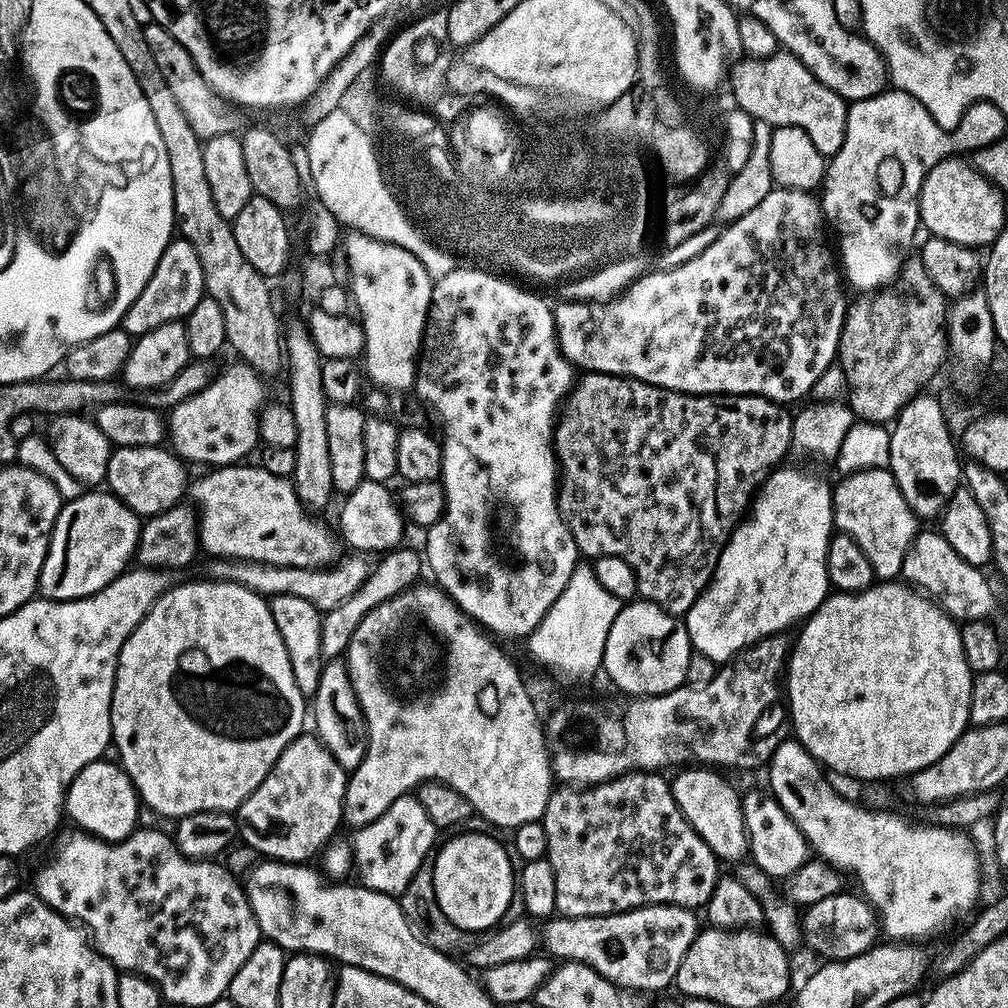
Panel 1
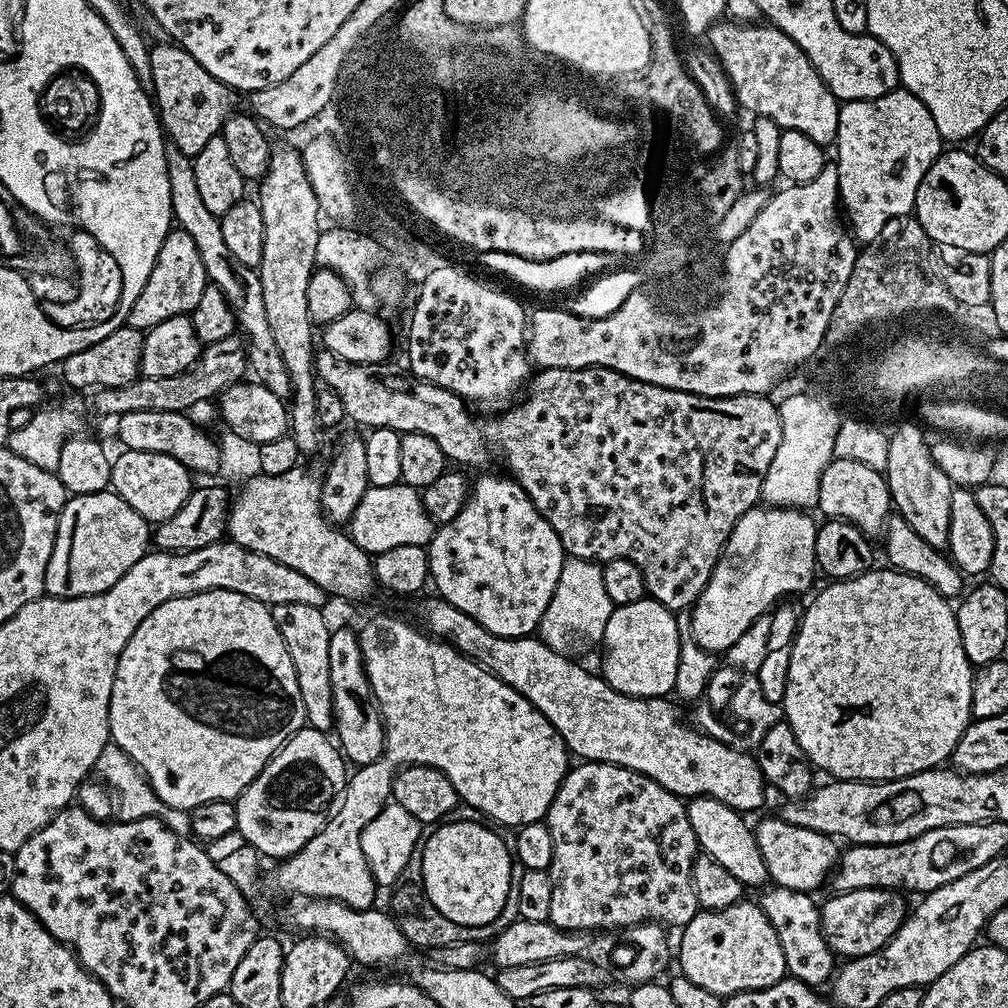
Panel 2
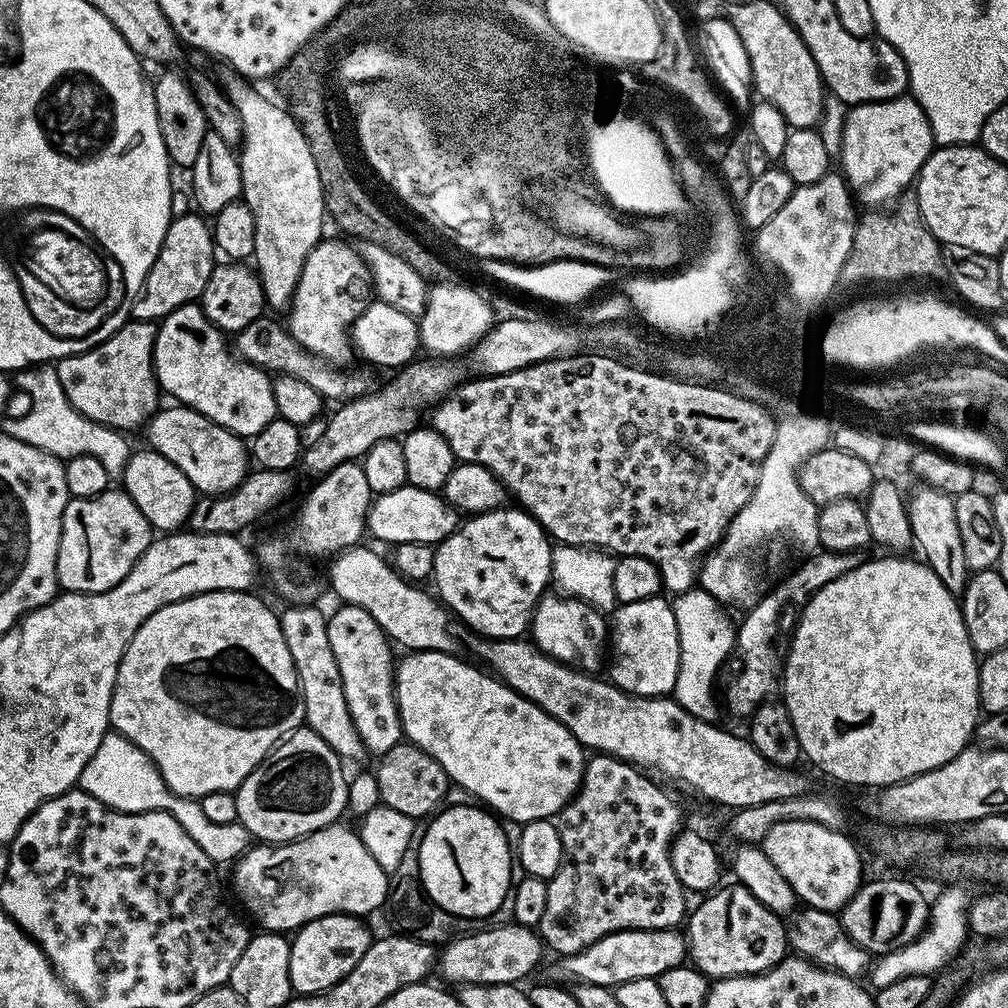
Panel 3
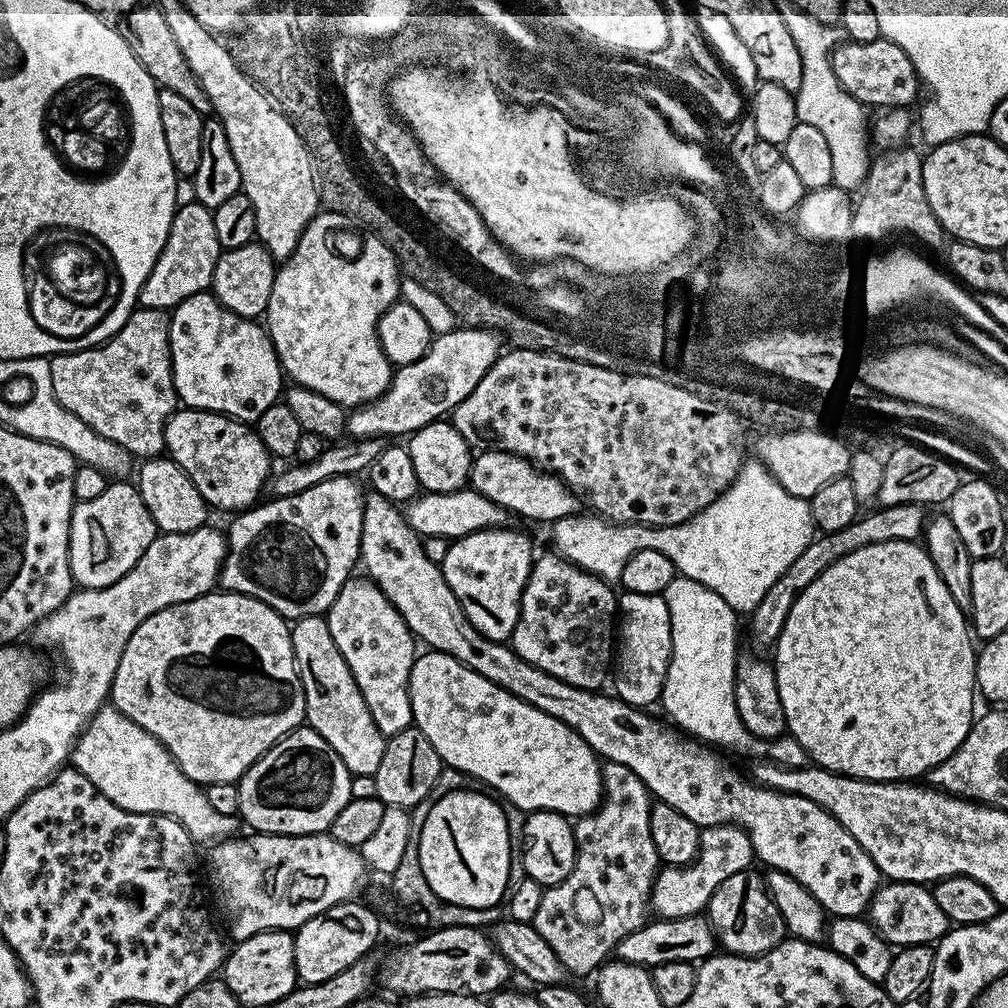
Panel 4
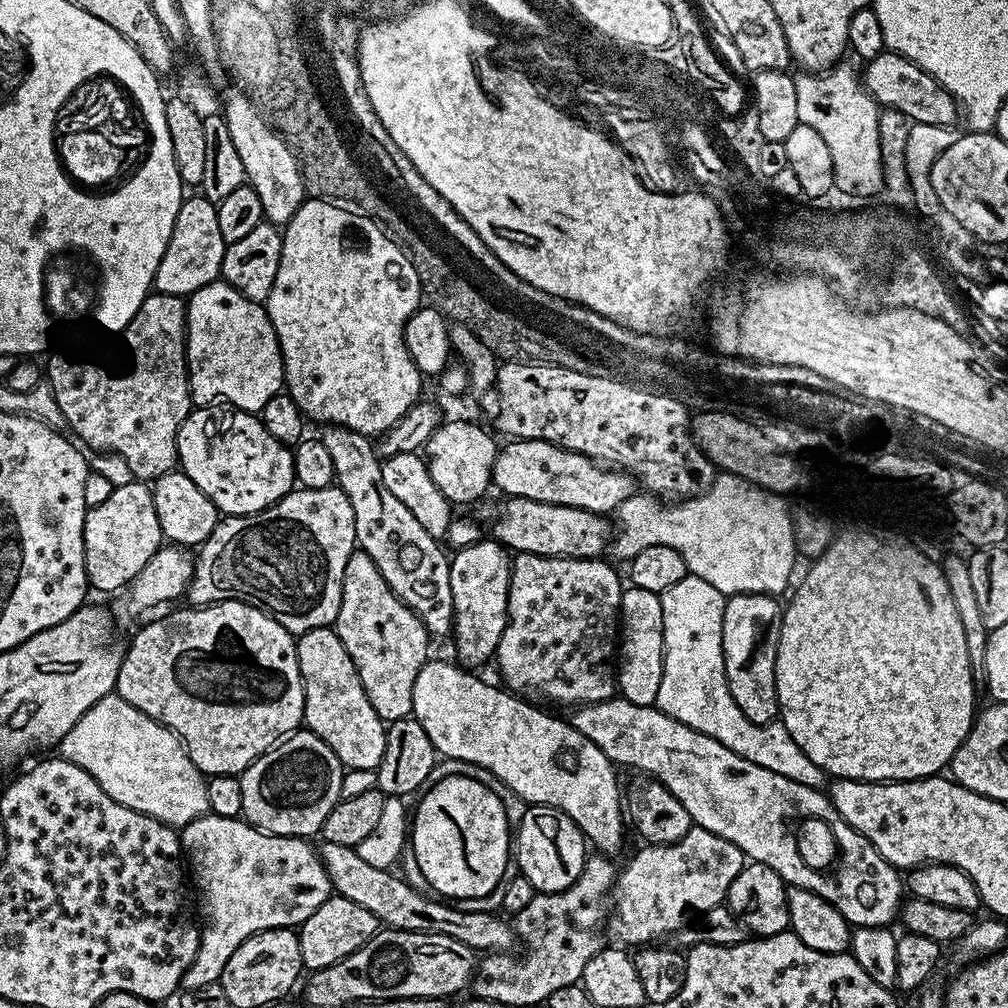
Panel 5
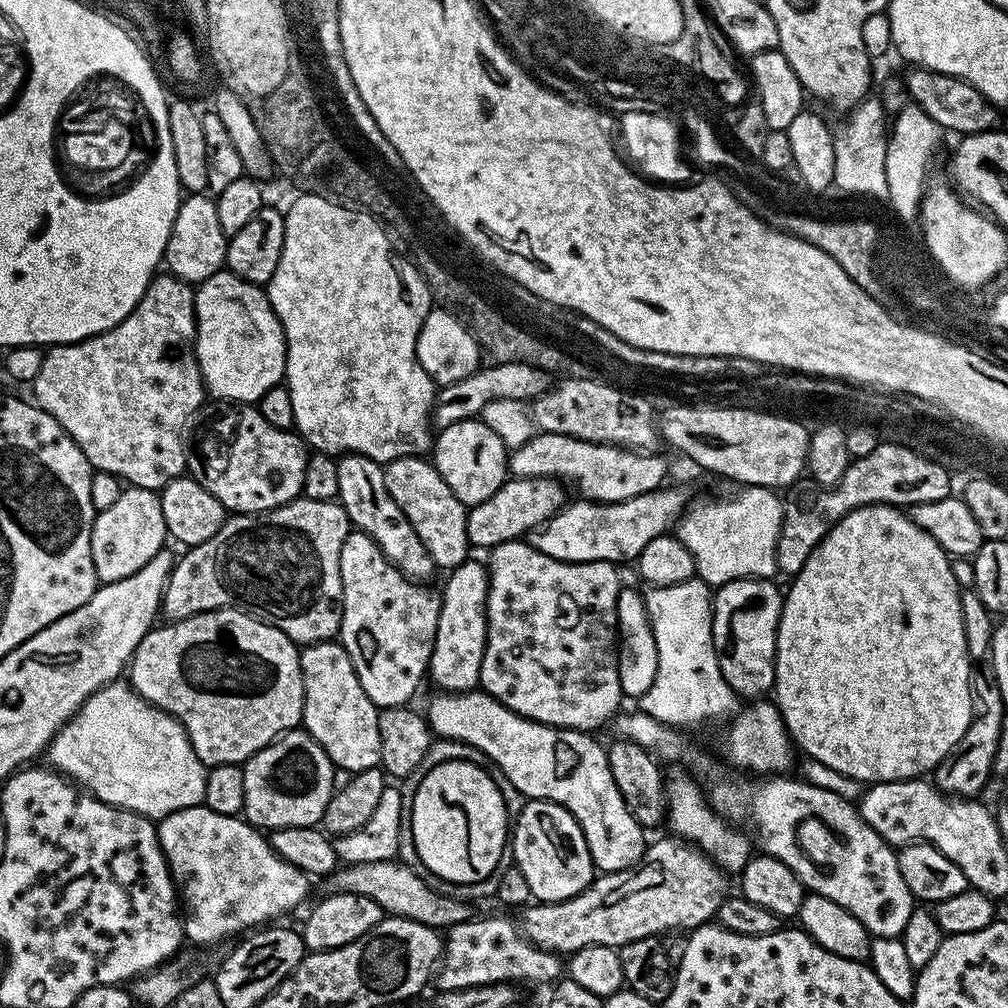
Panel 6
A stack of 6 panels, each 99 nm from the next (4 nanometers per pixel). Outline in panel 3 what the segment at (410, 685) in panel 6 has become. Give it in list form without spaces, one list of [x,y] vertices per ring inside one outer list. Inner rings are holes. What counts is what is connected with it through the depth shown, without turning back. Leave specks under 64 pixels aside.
[[[341,603],[339,607],[336,613],[328,616],[330,650],[334,650],[334,662],[338,662],[338,674],[342,674],[342,690],[346,694],[346,706],[350,710],[350,718],[354,722],[360,741],[364,744],[365,753],[372,755],[373,752],[373,757],[379,758],[394,750],[394,746],[402,740],[400,715],[396,705],[394,659],[392,660],[394,648],[388,635],[380,629],[378,622],[374,622],[374,618],[370,618],[370,614],[366,614],[366,610],[362,610],[362,606]]]

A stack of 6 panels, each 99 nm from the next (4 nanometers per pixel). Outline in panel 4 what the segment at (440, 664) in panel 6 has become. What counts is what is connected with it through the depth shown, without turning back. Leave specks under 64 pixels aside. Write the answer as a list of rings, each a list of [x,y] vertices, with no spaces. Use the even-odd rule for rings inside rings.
[[[511,527],[491,528],[463,536],[449,543],[442,565],[444,577],[454,590],[454,598],[462,606],[466,618],[487,640],[504,642],[509,639],[520,617],[520,599],[532,572],[532,544]]]

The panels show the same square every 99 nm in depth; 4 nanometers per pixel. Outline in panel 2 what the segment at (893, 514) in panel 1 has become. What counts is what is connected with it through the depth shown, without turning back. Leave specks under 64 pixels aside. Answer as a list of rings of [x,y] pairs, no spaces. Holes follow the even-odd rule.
[[[833,458],[822,470],[815,507],[821,512],[821,517],[849,520],[851,524],[858,526],[858,530],[862,530],[865,536],[876,538],[883,533],[894,505],[883,471],[871,469],[862,462]]]

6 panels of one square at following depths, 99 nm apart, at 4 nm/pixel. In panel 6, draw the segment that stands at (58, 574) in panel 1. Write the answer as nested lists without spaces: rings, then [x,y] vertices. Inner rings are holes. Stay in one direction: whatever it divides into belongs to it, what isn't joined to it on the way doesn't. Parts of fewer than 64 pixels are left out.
[[[125,487],[118,502],[108,509],[96,513],[90,534],[90,554],[94,558],[96,579],[100,584],[118,582],[118,578],[130,578],[154,554],[165,547],[164,540],[169,539],[166,518],[162,518],[162,502],[159,491],[150,488]]]

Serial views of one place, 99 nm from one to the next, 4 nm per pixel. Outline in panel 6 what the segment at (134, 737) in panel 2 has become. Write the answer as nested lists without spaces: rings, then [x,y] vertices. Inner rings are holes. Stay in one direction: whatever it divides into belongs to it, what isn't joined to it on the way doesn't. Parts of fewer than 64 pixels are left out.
[[[215,608],[212,612],[203,612],[185,620],[161,623],[159,626],[153,627],[151,632],[146,633],[142,642],[138,642],[136,652],[130,661],[130,673],[132,672],[130,687],[143,700],[148,700],[155,708],[161,708],[164,712],[168,712],[181,724],[194,746],[194,754],[198,754],[198,758],[205,766],[217,764],[243,765],[245,760],[250,759],[258,750],[262,750],[268,744],[271,744],[277,736],[283,736],[285,732],[293,731],[303,721],[304,683],[302,682],[302,670],[300,669],[300,654],[301,649],[289,636],[282,634],[282,630],[278,630],[272,624],[267,624],[264,620],[253,616],[252,613],[238,608]]]

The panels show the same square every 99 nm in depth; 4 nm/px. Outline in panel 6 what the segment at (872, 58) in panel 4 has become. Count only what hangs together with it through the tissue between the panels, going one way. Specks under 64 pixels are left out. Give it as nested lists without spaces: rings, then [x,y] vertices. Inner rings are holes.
[[[913,67],[911,71],[906,76],[911,103],[923,110],[941,130],[948,131],[949,128],[952,132],[972,136],[976,132],[991,132],[997,127],[997,105],[990,103],[974,86],[956,76],[930,72],[926,68]]]

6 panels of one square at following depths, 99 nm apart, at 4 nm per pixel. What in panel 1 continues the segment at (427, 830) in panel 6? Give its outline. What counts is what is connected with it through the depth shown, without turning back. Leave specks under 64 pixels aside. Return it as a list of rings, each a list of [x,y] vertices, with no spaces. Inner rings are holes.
[[[464,832],[442,844],[440,853],[439,848],[435,853],[436,860],[434,856],[431,861],[434,894],[442,914],[464,932],[484,934],[495,929],[509,915],[508,907],[512,900],[514,904],[518,892],[518,876],[514,864],[512,868],[509,849],[504,849],[494,837],[480,832]]]

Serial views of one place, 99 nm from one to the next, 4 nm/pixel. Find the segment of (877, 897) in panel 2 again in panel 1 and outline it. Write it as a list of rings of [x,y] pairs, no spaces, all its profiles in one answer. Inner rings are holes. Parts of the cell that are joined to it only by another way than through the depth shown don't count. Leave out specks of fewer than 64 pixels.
[[[830,894],[820,902],[805,907],[802,912],[802,940],[825,961],[849,960],[868,951],[877,943],[878,916],[867,899]]]

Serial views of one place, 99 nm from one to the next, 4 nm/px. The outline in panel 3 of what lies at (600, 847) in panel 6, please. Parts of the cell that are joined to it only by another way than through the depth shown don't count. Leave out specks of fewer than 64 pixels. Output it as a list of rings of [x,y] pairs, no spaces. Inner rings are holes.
[[[412,650],[405,656],[408,657],[394,668],[396,705],[403,735],[407,743],[416,744],[435,758],[442,770],[446,770],[453,785],[464,787],[476,796],[481,805],[487,806],[505,821],[517,820],[520,826],[555,817],[576,797],[584,777],[586,749],[576,741],[574,734],[570,734],[570,730],[566,730],[566,726],[562,726],[562,722],[518,695],[483,667],[460,660],[464,658],[459,655]]]

